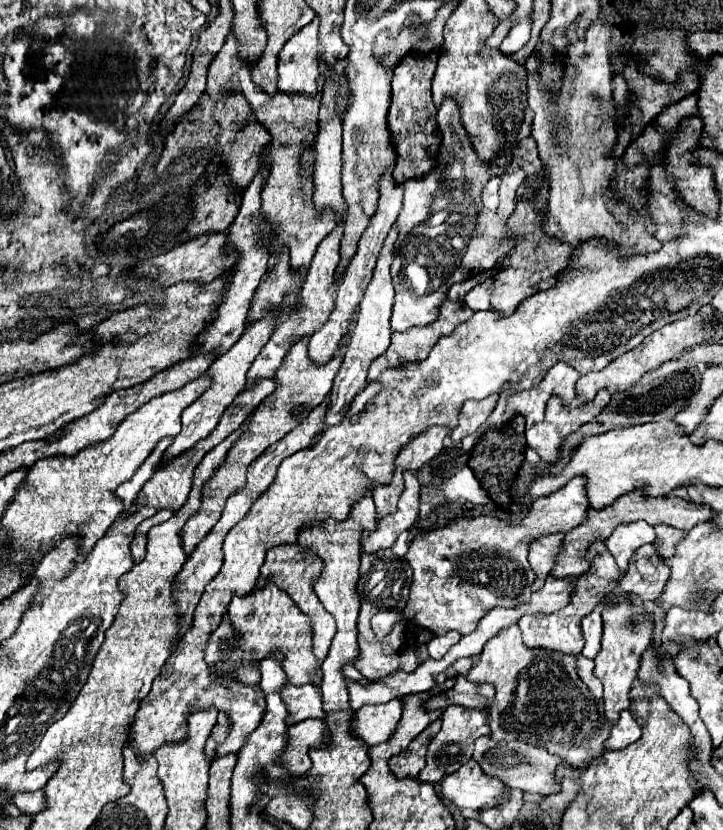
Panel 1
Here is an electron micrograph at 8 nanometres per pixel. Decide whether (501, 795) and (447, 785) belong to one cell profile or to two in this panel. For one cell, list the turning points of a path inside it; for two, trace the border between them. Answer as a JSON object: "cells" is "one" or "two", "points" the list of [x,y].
{"cells":"one","points":[[482,792],[448,786]]}

